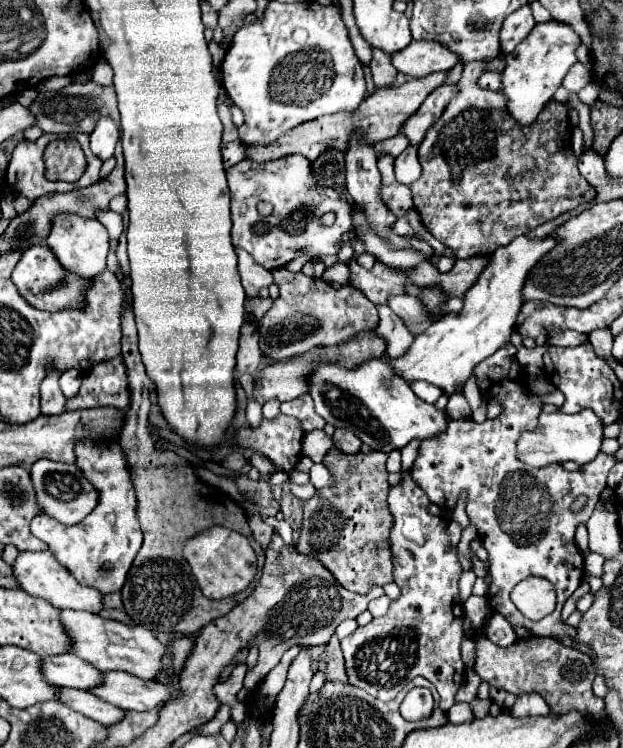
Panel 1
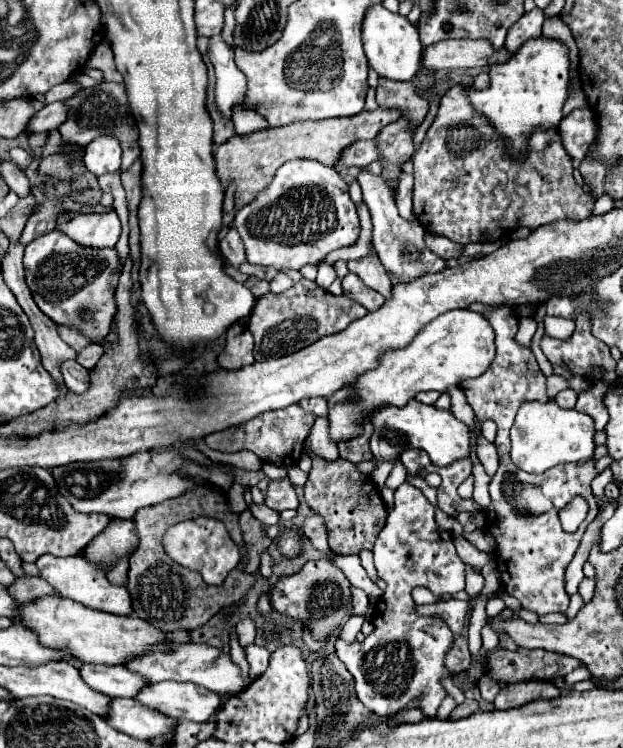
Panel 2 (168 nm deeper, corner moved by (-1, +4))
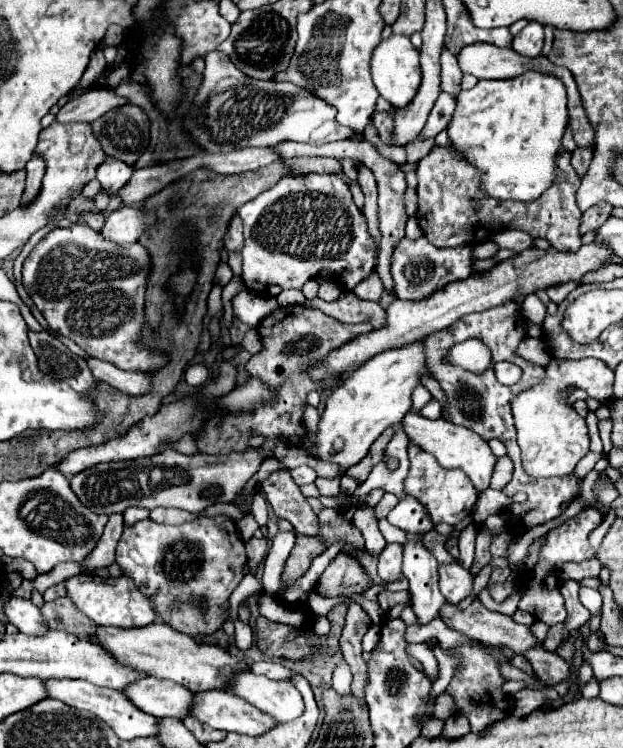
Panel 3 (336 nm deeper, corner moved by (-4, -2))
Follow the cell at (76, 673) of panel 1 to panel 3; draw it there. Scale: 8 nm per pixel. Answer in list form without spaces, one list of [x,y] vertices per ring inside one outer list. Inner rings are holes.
[[[145,677],[137,685],[129,685],[125,693],[145,713],[153,717],[173,717],[183,721],[193,707],[193,693],[175,681]]]

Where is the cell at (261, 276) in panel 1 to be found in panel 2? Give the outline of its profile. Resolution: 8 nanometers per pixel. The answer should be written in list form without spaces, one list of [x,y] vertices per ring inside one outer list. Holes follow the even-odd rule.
[[[234,227],[228,231],[228,235],[220,241],[220,249],[222,249],[222,255],[226,257],[226,261],[236,269],[240,271],[240,265],[246,261],[246,251],[244,251],[244,245],[240,241],[240,235],[238,231],[234,231]]]

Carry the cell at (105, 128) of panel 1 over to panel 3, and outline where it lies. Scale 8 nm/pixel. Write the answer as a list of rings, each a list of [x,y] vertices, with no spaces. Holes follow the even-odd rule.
[[[111,159],[111,161],[105,161],[105,163],[97,169],[97,179],[99,179],[103,191],[107,191],[107,193],[117,193],[119,189],[123,189],[123,185],[129,183],[131,173],[133,173],[133,169],[131,169],[129,165],[125,165],[123,161]]]

